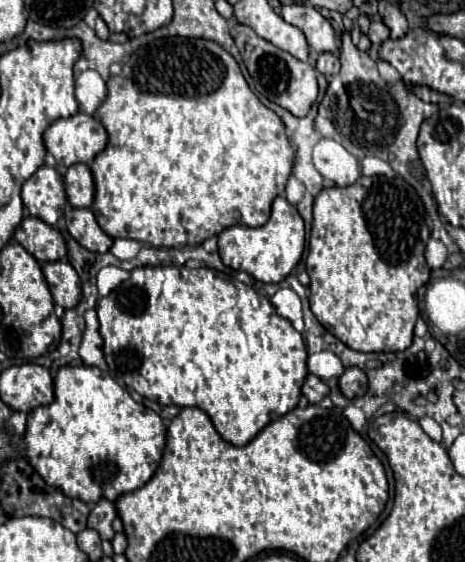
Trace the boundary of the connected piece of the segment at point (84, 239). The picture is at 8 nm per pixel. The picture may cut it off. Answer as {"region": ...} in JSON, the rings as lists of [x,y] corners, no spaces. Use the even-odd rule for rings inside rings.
{"region":[[[68,208],[64,218],[68,232],[88,250],[108,252],[112,248],[114,240],[98,226],[96,216],[90,208]]]}

